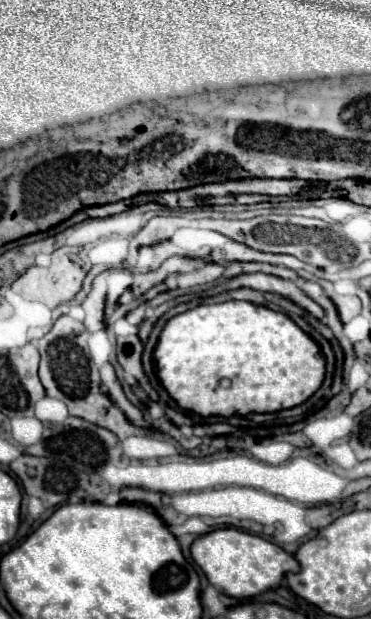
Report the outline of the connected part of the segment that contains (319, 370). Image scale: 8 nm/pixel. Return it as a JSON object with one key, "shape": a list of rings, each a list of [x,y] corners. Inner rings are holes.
{"shape":[[[248,301],[198,305],[172,317],[160,333],[154,361],[170,397],[202,417],[292,409],[320,389],[326,373],[320,347],[286,313]]]}

